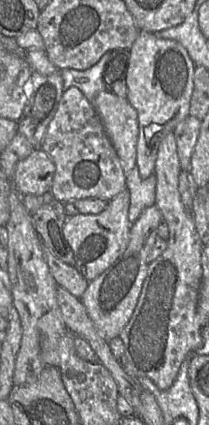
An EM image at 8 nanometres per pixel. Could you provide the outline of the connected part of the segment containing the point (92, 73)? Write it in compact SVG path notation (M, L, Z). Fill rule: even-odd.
M107 51L103 59L86 70L62 69L61 74L64 82L64 90L71 87L78 88L83 94L92 101L97 94L107 91L103 80L103 71L107 60L113 51Z

